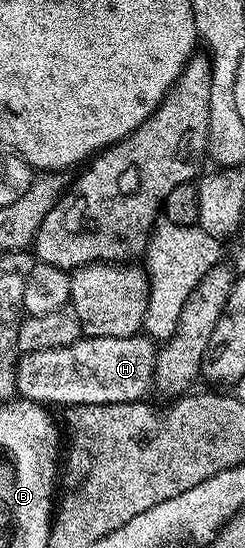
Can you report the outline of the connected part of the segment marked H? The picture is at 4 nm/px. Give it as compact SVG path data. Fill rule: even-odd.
M148 335L131 336L85 336L62 348L43 348L24 353L16 361L17 392L24 399L34 400L37 404L72 406L74 404L122 404L132 400L140 401L154 387L153 371L156 366L158 345Z

